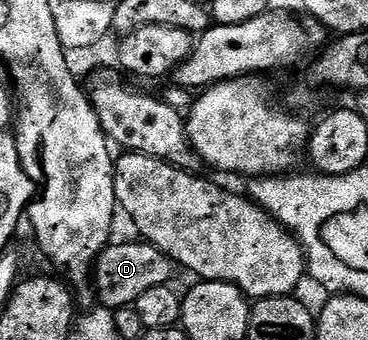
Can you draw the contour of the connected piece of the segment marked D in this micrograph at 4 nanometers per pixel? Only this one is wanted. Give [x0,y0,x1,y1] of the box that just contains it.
[92,241,175,308]

